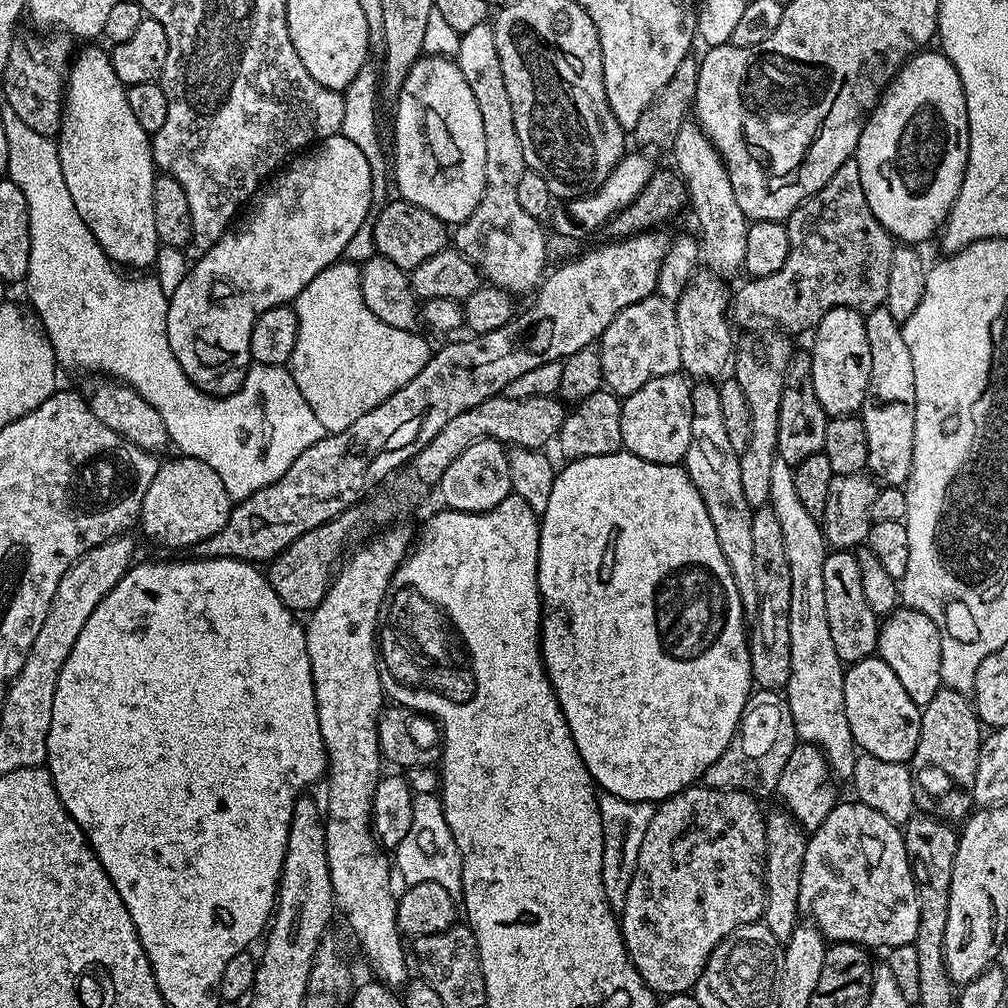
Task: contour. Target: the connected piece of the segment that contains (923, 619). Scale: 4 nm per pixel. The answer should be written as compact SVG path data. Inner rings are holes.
M897 607L880 624L880 659L894 670L898 682L902 682L906 694L921 706L929 704L942 687L942 642L940 628L926 614L913 608Z

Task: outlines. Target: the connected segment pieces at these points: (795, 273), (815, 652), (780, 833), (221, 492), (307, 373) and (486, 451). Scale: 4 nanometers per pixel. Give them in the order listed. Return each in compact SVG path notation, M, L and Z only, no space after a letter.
M856 159L842 162L842 166L834 170L834 178L830 178L830 182L822 186L822 190L802 201L786 223L790 234L790 254L786 254L782 270L778 270L778 274L749 279L749 284L742 285L737 292L735 289L735 299L730 304L730 316L737 325L748 324L759 317L769 320L772 323L769 325L788 334L811 333L819 325L820 319L835 308L850 308L867 314L883 305L886 286L890 286L890 258L894 238L884 229L884 224L874 218L870 202L866 202L866 190L862 190L862 170L858 170Z
M777 458L770 481L768 504L778 514L778 523L782 526L782 539L786 542L786 559L790 562L790 678L786 689L786 699L790 714L794 718L797 737L805 744L817 744L828 759L828 769L837 781L851 781L856 765L857 749L852 742L850 726L846 722L844 709L844 673L846 665L838 658L834 642L830 638L830 622L826 622L826 585L822 578L822 566L826 562L829 549L826 547L824 529L821 521L802 506L798 498L798 489L794 487L796 477L793 465Z
M787 810L767 813L766 826L766 866L764 881L766 882L766 906L762 923L771 930L781 942L790 938L792 931L798 926L800 910L800 887L802 886L802 866L806 858L806 835L800 821L796 820Z
M174 456L174 459L157 467L155 476L142 500L142 510L138 521L145 536L152 542L166 548L195 547L203 540L208 540L220 533L229 515L232 513L233 501L226 492L226 486L210 464L189 456Z
M334 263L318 273L294 301L298 338L290 371L302 398L310 402L310 410L328 434L346 430L362 414L402 390L426 366L430 355L430 347L419 334L386 325L366 306L359 267L344 263Z
M479 440L474 442L474 446L469 446L459 458L454 458L454 462L450 462L446 474L442 474L438 485L438 493L440 492L441 498L448 503L445 505L454 512L488 512L494 506L509 499L513 495L513 491L510 482L508 453L509 449L498 440Z

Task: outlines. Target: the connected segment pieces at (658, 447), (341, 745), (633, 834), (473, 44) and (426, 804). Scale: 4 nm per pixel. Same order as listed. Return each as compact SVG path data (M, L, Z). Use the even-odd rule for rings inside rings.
M683 375L654 378L642 386L642 390L634 390L634 394L623 397L622 410L622 442L624 448L655 464L680 464L690 446L690 418L692 417L692 390L689 381Z
M388 526L388 527L385 527L383 530L377 531L375 535L373 535L373 536L376 536L376 535L377 536L374 537L373 540L369 542L369 544L362 545L361 548L358 549L357 552L353 554L352 557L350 557L351 555L349 555L347 559L345 559L343 563L339 565L338 571L335 573L335 575L333 575L332 583L328 585L326 594L322 598L322 602L319 604L317 608L313 608L310 615L307 617L306 627L304 629L304 637L306 638L306 646L308 647L308 657L310 658L310 666L312 667L312 681L314 682L314 690L316 691L316 709L318 710L318 726L320 727L320 733L322 734L322 738L324 739L324 750L325 752L328 753L328 769L326 772L326 781L328 780L328 808L326 804L326 823L324 825L324 841L326 842L326 858L328 859L328 869L330 870L330 882L332 883L332 898L333 898L335 907L339 909L339 911L340 911L340 908L342 911L344 911L344 916L346 919L348 919L348 924L350 927L352 927L352 932L354 935L356 935L356 940L358 943L360 943L360 948L362 951L364 951L365 958L368 959L370 963L372 963L372 968L374 971L376 971L375 979L379 981L379 983L393 990L396 990L396 989L399 989L401 986L407 985L410 979L410 973L408 973L408 968L410 972L410 960L409 960L409 957L408 957L408 960L406 957L404 957L404 943L406 943L406 940L400 931L398 922L396 921L396 901L398 899L398 896L395 891L392 893L392 876L394 880L394 872L393 872L393 869L390 867L389 857L387 860L387 858L383 856L383 854L385 855L385 853L382 851L381 845L378 843L376 839L376 833L373 832L372 830L372 799L374 798L374 790L378 786L378 782L380 781L381 776L382 776L382 771L380 772L380 764L382 765L382 757L380 754L380 743L378 742L378 730L376 728L380 725L380 713L386 704L384 687L382 686L382 682L380 681L380 658L378 655L378 621L380 619L380 608L384 604L384 592L390 586L390 578L394 578L394 574L398 570L398 566L400 565L402 561L404 561L405 556L408 555L410 549L413 547L413 544L414 544L413 529L411 532L411 530L408 528L392 528L392 527L396 527L396 526Z
M601 791L597 795L598 810L602 818L602 884L613 909L623 908L626 890L630 890L630 878L634 866L638 866L638 850L642 850L642 838L646 838L646 826L656 813L656 804L646 800L627 800Z
M485 22L474 26L474 30L466 30L460 37L460 45L458 46L458 54L454 57L456 65L462 70L462 78L466 78L466 86L470 86L470 91L474 94L474 102L478 104L478 114L482 114L482 134L486 134L486 174L484 175L484 189L482 190L482 198L478 202L478 206L474 210L474 214L470 214L470 218L466 218L461 224L455 225L454 228L454 248L455 251L461 252L462 255L475 264L480 269L480 275L491 287L502 288L509 294L517 294L516 292L531 293L533 289L541 283L542 277L545 275L544 259L548 256L548 240L544 237L544 228L539 219L530 214L526 214L526 210L522 210L521 204L518 203L518 181L522 179L522 174L526 167L524 155L522 154L522 142L518 142L518 129L514 126L514 110L510 106L510 94L506 94L506 78L502 78L502 62L498 62L498 42L494 42L494 30L491 23Z
M422 793L413 795L414 818L406 838L394 850L394 868L404 879L405 885L418 882L438 882L438 886L446 886L446 890L454 898L461 895L462 866L458 846L454 842L454 834L446 824L444 805L439 795Z

